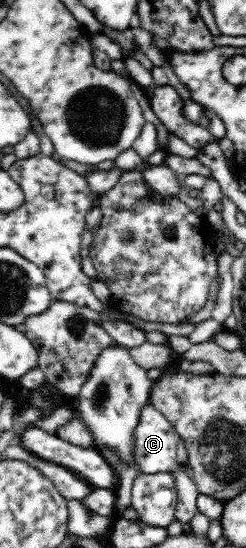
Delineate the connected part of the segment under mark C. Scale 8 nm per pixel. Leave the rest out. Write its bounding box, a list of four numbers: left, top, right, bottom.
[130,403,180,474]

